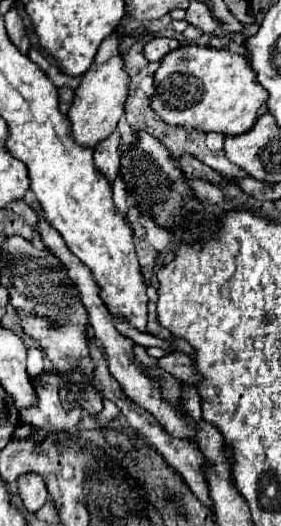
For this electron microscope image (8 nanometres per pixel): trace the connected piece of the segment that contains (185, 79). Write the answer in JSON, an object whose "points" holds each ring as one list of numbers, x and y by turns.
{"points":[[181,46,161,62,159,70,155,72,155,90,157,94,151,98,151,108,171,126,187,126,193,130,203,132,221,132,225,136,245,134,253,128,257,120,259,108,265,104,265,90,257,84,255,72,245,64,245,56,229,50,215,50,215,48,199,48,199,46]]}

